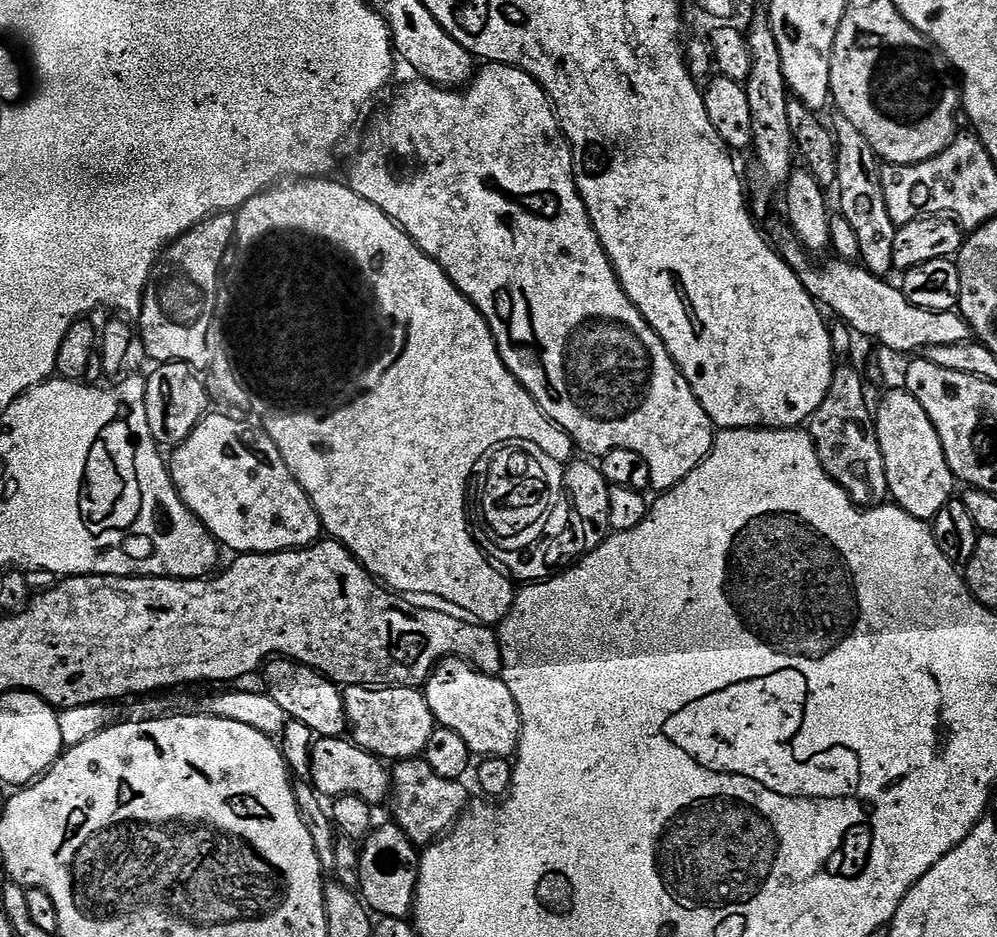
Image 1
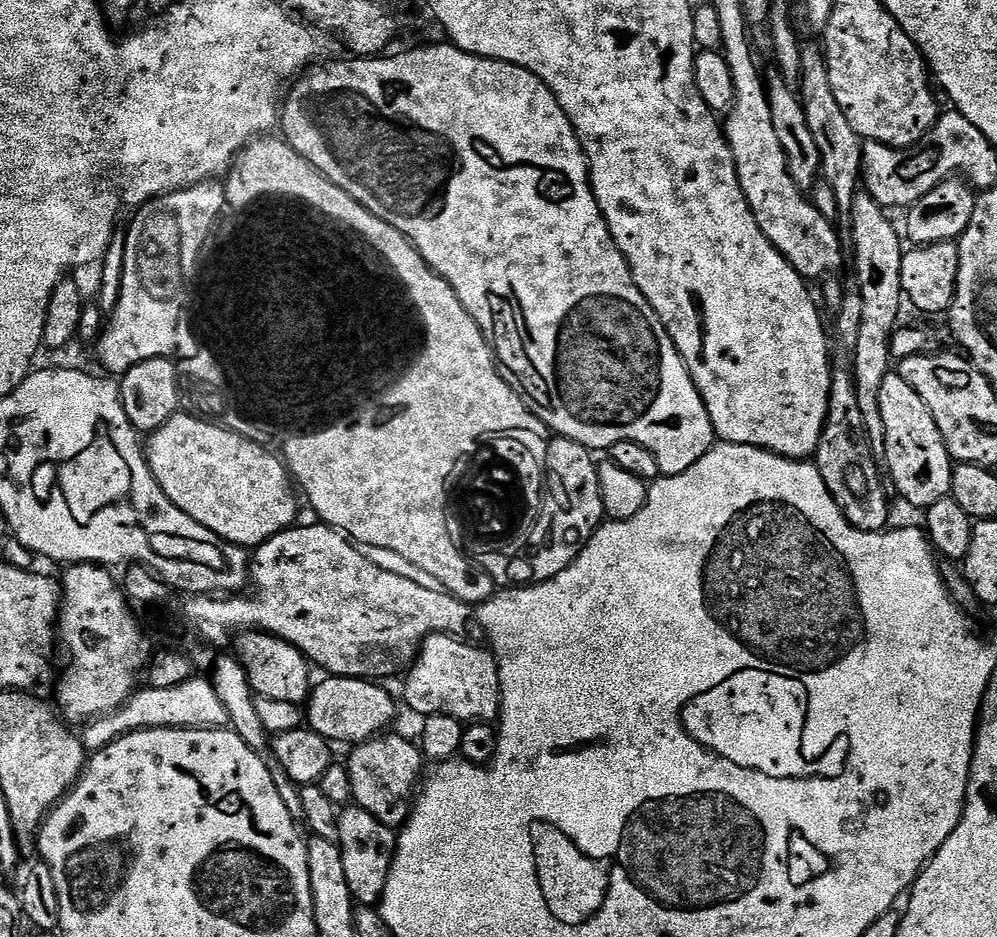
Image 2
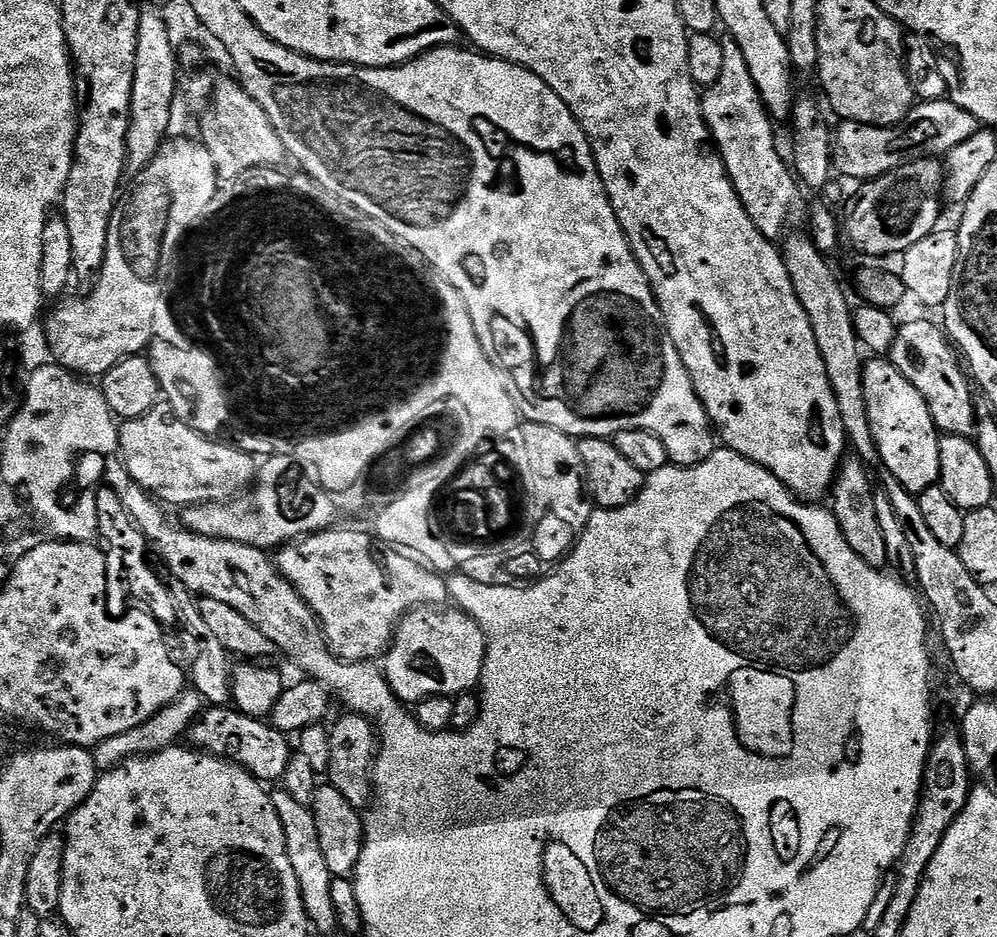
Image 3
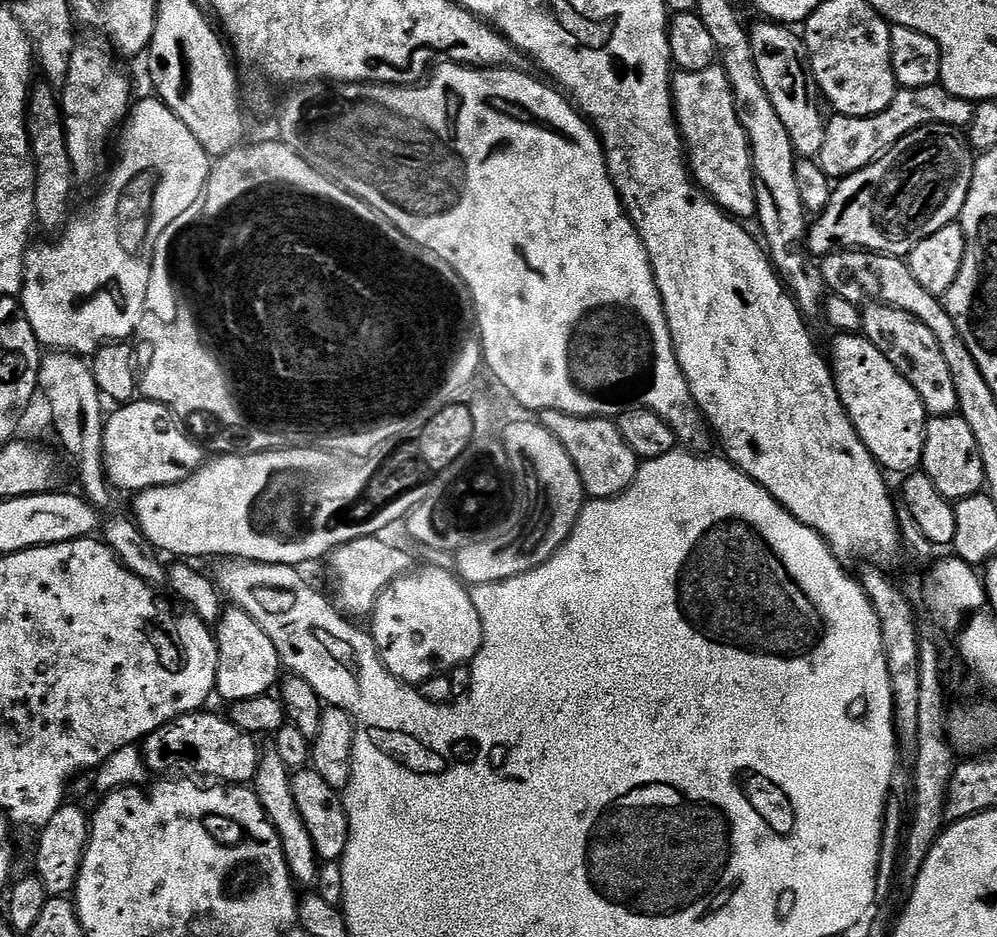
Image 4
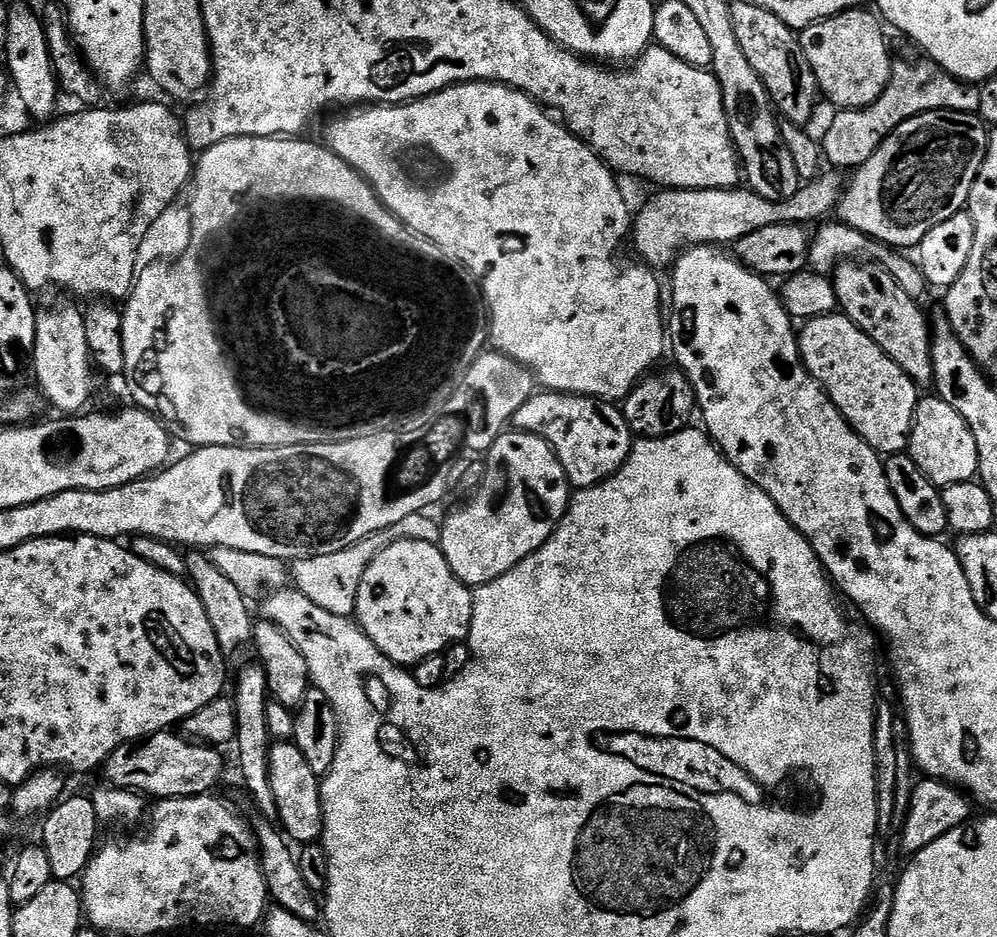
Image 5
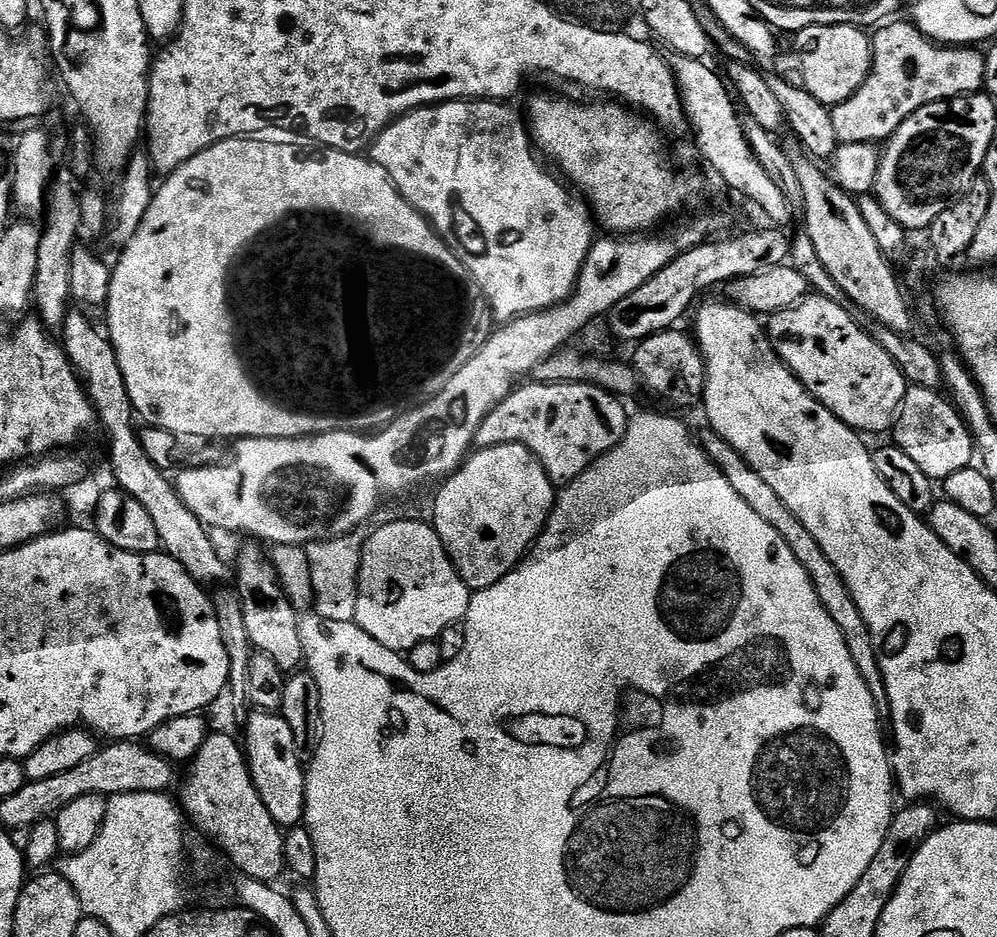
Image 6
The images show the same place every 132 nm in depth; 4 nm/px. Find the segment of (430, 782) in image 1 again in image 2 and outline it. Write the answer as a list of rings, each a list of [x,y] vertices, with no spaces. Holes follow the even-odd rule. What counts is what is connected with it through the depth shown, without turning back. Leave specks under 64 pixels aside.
[[[392,734],[373,736],[372,739],[355,745],[351,749],[352,757],[346,760],[346,767],[355,807],[374,814],[378,822],[390,826],[393,830],[399,830],[404,827],[409,814],[412,813],[418,785],[426,772],[426,760],[413,741],[412,745],[404,736],[388,735]]]

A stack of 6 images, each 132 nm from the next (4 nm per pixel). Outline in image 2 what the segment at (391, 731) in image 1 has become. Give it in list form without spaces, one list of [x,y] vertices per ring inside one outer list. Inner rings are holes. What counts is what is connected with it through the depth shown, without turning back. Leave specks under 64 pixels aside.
[[[329,675],[324,679],[328,680],[319,681],[306,701],[306,724],[312,731],[337,745],[355,746],[391,729],[388,727],[396,716],[396,704],[386,689],[376,685],[379,683],[355,676]]]

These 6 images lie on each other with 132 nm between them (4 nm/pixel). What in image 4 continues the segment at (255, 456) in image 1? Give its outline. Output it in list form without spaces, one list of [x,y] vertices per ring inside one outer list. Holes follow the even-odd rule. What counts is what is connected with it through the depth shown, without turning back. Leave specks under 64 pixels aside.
[[[136,398],[131,402],[121,403],[117,408],[120,409],[113,416],[111,413],[104,421],[104,468],[108,471],[109,481],[117,489],[125,488],[129,494],[135,494],[148,488],[177,484],[194,474],[205,463],[205,449],[181,427],[173,409],[167,404]]]

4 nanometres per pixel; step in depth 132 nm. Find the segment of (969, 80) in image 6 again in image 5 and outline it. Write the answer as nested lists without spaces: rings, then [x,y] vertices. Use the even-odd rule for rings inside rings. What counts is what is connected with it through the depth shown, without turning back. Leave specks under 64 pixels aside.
[[[897,59],[892,65],[890,82],[886,90],[865,108],[850,108],[837,111],[836,117],[828,124],[822,139],[822,156],[836,168],[855,170],[862,167],[869,158],[876,153],[878,146],[882,146],[884,139],[902,122],[914,118],[923,112],[974,112],[979,113],[979,87],[965,84],[963,80],[956,80],[946,70],[942,70],[932,60]]]

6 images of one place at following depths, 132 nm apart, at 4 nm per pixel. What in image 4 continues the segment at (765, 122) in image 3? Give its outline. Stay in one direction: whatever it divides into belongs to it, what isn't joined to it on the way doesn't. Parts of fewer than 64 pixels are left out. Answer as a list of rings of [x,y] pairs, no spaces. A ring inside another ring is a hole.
[[[723,67],[697,72],[677,71],[672,78],[672,107],[686,145],[686,159],[697,184],[728,213],[748,222],[756,216],[756,178],[752,170],[752,147],[738,118],[730,78]]]

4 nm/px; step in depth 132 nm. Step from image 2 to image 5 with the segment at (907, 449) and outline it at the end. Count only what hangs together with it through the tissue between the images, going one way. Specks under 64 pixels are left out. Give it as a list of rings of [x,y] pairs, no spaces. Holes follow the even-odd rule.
[[[846,315],[819,316],[807,321],[799,329],[798,339],[808,372],[824,387],[852,429],[885,457],[903,453],[912,437],[918,385]]]

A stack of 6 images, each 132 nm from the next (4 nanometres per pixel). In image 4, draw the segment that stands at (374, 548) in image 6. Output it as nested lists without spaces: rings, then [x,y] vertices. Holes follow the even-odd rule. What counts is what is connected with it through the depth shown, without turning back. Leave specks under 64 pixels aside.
[[[433,566],[425,567],[399,576],[384,589],[370,613],[370,635],[386,670],[390,670],[396,680],[413,686],[424,684],[435,676],[450,674],[463,664],[471,665],[484,646],[482,618],[478,618],[478,610],[474,610],[471,591],[453,573]]]

